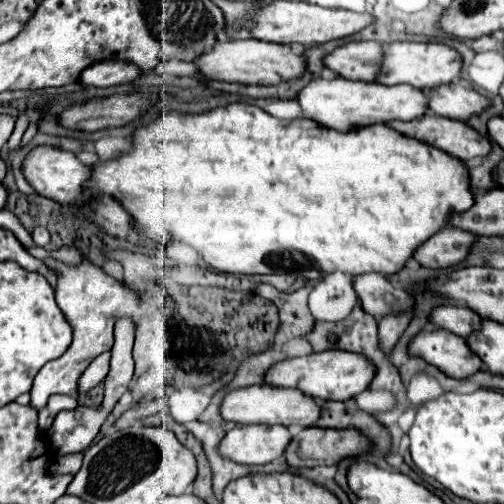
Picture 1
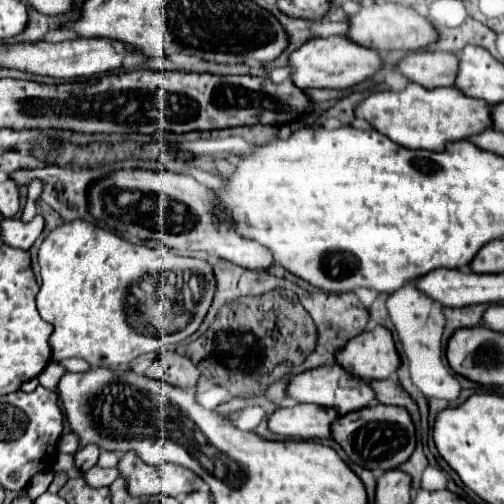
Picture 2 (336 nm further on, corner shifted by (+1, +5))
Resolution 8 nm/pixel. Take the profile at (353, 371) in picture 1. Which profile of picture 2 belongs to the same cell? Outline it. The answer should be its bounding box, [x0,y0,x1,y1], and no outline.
[337,326,401,380]

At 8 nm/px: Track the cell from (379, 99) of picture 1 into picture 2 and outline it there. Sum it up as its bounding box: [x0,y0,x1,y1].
[357,84,493,152]

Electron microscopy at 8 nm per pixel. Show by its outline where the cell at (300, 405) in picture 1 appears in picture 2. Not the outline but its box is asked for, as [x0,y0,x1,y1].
[289,364,375,416]

